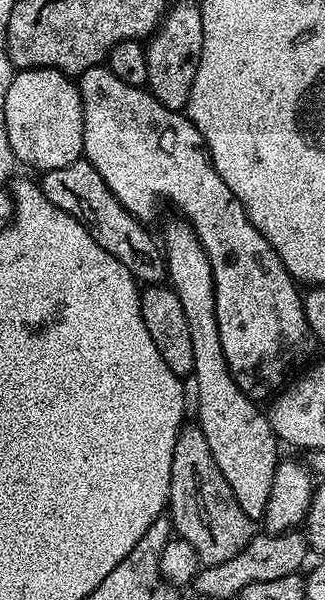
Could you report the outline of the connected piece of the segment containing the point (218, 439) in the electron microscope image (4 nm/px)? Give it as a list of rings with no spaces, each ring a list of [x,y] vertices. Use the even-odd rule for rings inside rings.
[[[176,217],[165,227],[165,232],[159,235],[165,253],[165,273],[168,286],[179,297],[179,302],[183,305],[183,313],[187,316],[187,325],[191,332],[191,345],[195,352],[193,362],[193,373],[191,382],[197,386],[197,419],[196,426],[201,428],[203,437],[207,437],[207,445],[211,445],[211,454],[215,457],[215,462],[219,465],[219,470],[223,472],[223,477],[227,477],[227,485],[231,485],[231,493],[235,493],[235,501],[243,508],[243,513],[254,521],[264,520],[267,509],[267,497],[271,497],[271,481],[275,477],[275,469],[279,462],[277,447],[279,440],[273,432],[273,426],[269,424],[268,414],[261,411],[256,402],[239,389],[231,369],[227,365],[227,357],[223,353],[223,341],[219,341],[219,321],[217,320],[217,310],[215,309],[215,281],[213,280],[213,270],[211,261],[195,233],[195,229],[184,217]]]

